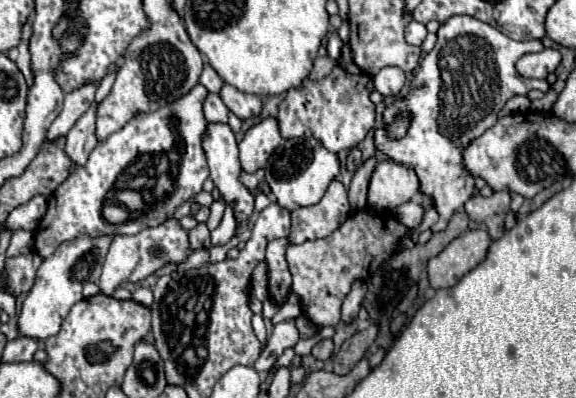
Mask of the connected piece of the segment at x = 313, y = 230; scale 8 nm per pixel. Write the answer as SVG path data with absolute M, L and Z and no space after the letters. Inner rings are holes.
M331 181L319 203L295 209L291 213L291 243L305 243L331 235L349 217L347 189L339 181Z

